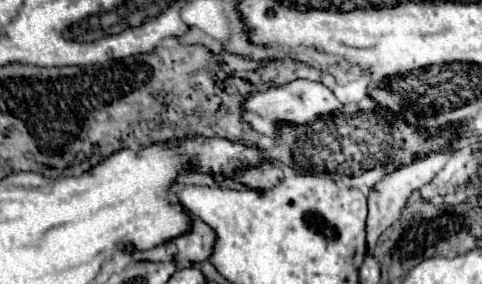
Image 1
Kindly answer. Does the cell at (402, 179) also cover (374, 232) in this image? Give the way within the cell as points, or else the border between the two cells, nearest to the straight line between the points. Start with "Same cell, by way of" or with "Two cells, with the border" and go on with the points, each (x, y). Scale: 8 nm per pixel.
Same cell, by way of (383, 209), (375, 225)

